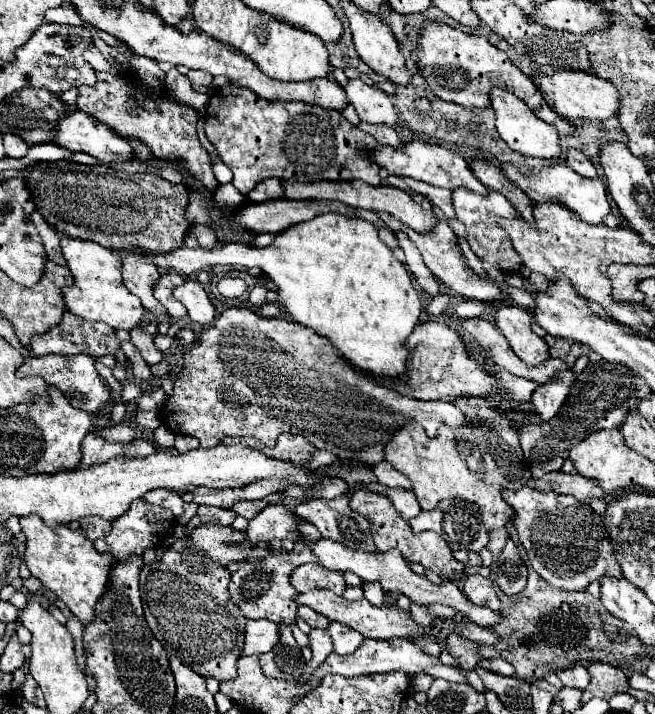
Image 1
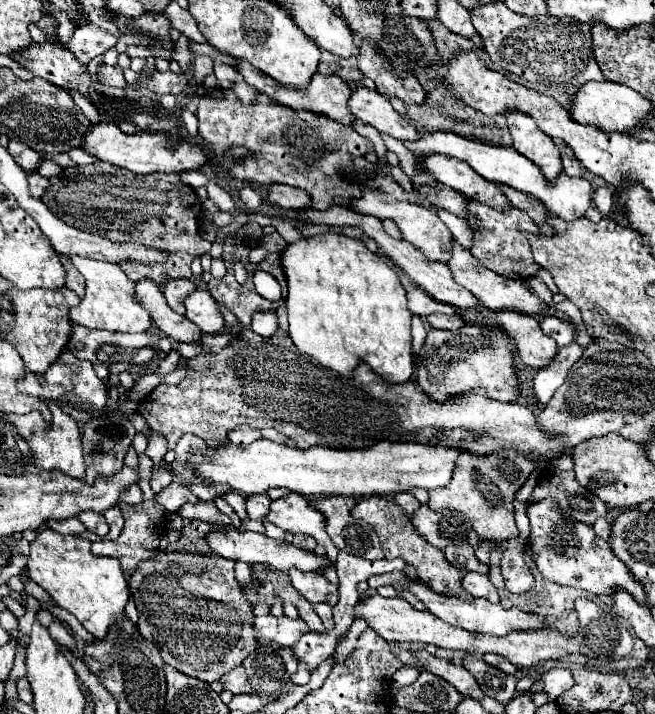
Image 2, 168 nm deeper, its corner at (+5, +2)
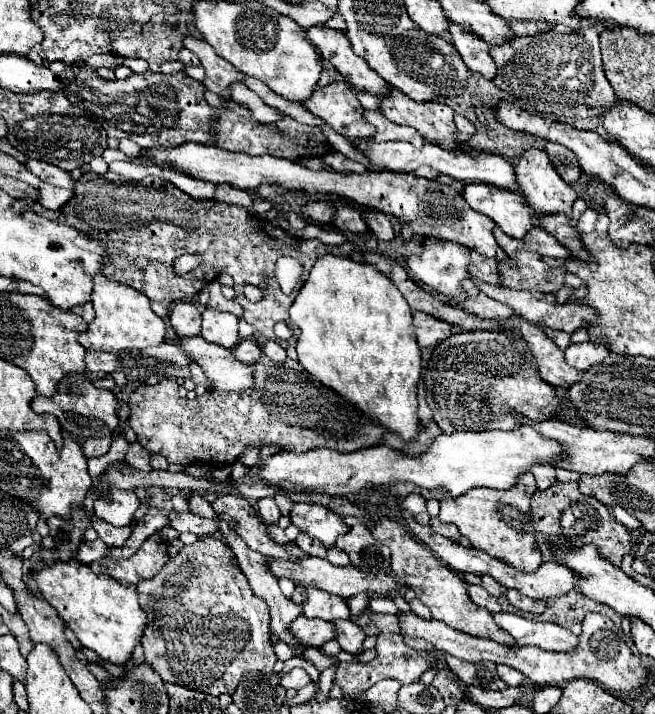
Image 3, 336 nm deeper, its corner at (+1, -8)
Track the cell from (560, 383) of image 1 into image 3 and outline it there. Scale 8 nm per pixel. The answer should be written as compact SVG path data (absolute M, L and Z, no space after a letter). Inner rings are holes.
M582 342L570 344L566 350L566 362L578 370L588 370L594 364L600 364L610 354L610 348L602 342Z

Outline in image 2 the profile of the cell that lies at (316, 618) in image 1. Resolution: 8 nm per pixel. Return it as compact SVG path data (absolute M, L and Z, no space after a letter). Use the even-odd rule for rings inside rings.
M312 604L314 612L322 618L322 624L330 630L334 626L334 620L332 620L332 606L330 604Z

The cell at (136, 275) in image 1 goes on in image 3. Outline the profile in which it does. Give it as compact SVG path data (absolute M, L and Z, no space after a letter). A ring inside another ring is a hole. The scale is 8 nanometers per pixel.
M202 336L180 338L180 348L188 352L188 356L198 362L212 382L216 390L248 390L254 386L254 374L250 364L242 364L236 360L232 350L226 350L218 344L206 342Z

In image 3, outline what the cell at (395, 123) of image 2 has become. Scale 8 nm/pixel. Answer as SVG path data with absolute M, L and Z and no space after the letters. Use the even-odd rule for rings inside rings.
M366 110L364 116L366 116L366 120L372 126L376 126L376 136L374 136L376 142L390 142L390 140L398 142L398 140L406 140L406 142L412 142L416 148L420 148L424 144L424 138L418 132L414 132L410 126L394 124L394 122L386 120L384 114L380 114L380 112Z

